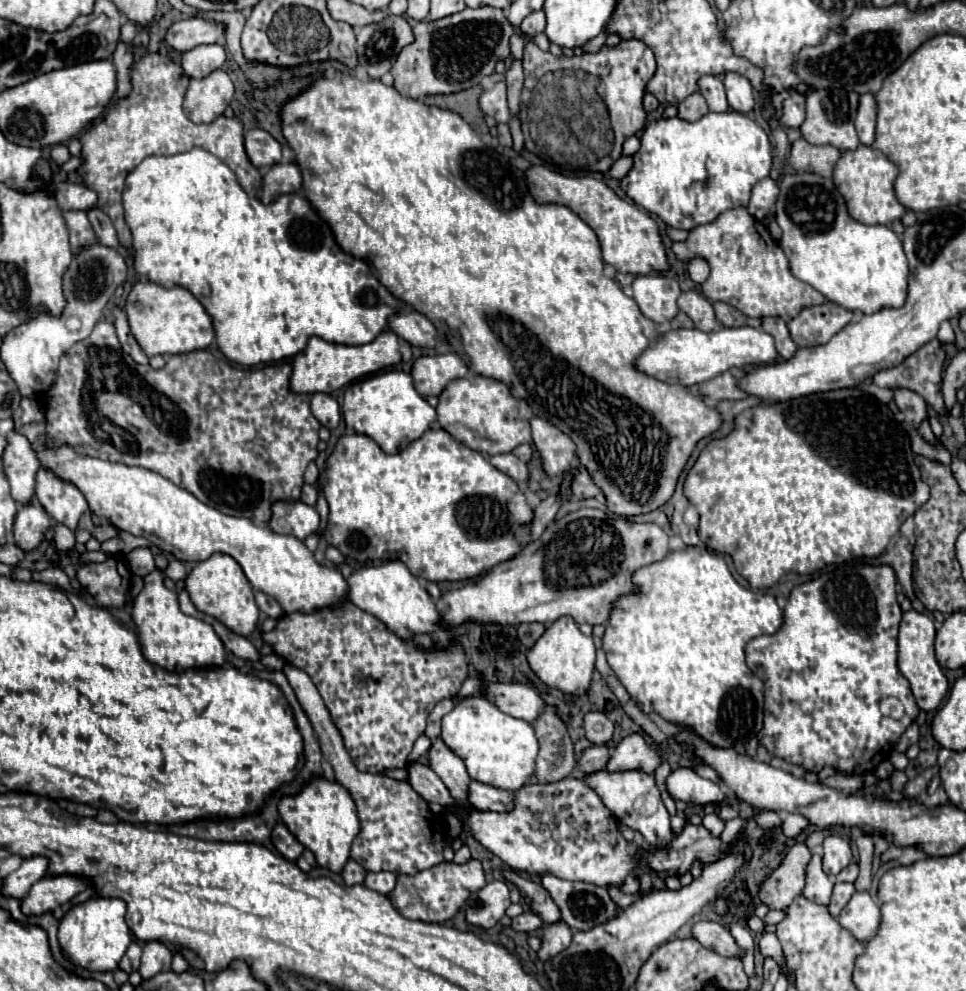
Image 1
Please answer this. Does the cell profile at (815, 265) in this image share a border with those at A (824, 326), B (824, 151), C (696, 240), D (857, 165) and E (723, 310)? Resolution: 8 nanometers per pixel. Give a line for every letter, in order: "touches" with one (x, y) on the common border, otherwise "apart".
A: touches (840, 306)
B: touches (812, 172)
C: touches (795, 276)
D: touches (849, 213)
E: apart

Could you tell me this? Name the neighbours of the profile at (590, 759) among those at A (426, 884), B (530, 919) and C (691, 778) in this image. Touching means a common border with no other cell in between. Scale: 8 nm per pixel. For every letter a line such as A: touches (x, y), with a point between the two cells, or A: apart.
A: apart
B: apart
C: apart

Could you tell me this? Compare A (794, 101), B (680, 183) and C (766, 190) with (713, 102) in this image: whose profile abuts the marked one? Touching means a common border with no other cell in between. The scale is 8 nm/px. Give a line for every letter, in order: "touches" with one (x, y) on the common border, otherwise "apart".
A: apart
B: touches (718, 111)
C: apart

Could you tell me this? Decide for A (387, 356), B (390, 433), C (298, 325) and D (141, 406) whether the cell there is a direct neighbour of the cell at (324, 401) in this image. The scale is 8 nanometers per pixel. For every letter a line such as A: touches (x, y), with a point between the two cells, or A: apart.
A: touches (322, 392)
B: touches (340, 411)
C: apart
D: touches (311, 411)

